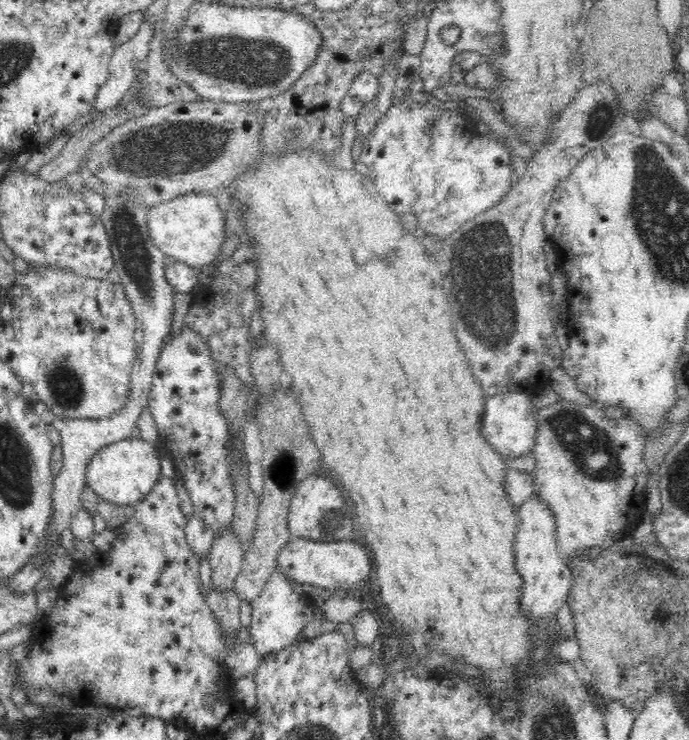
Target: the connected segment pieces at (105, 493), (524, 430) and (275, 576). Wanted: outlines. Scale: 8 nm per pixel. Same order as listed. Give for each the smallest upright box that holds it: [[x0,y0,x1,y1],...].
[[85,437,160,506],[481,391,538,459],[247,567,312,658]]

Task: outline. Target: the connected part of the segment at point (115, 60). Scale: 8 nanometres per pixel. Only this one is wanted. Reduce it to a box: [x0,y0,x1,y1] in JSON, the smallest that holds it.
[92,22,153,119]

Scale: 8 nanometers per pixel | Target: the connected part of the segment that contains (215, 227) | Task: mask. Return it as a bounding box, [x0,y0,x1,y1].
[147,193,225,272]

